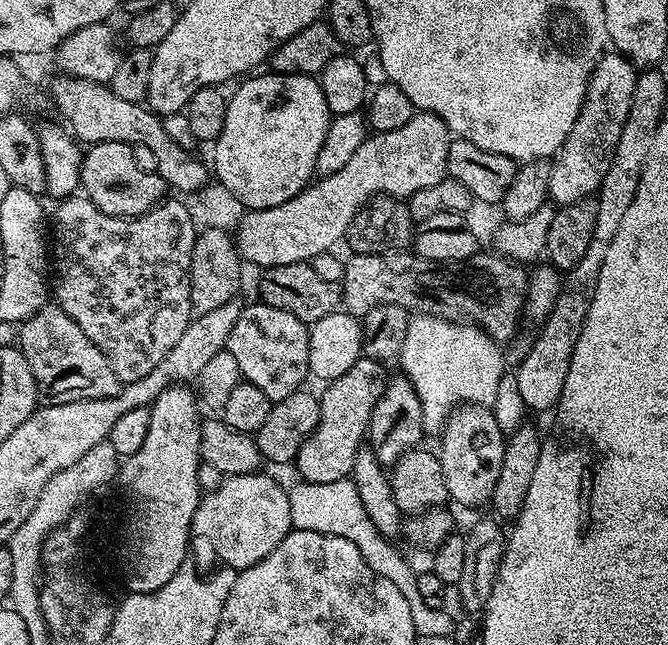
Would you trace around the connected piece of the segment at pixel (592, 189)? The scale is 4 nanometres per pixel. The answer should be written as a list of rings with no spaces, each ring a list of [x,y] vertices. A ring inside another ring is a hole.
[[[608,50],[600,57],[588,78],[588,93],[582,102],[578,122],[552,164],[548,194],[553,205],[573,204],[599,193],[602,178],[606,178],[610,162],[614,162],[614,150],[618,138],[622,138],[622,126],[626,126],[626,118],[630,115],[637,75],[637,65],[621,52]]]

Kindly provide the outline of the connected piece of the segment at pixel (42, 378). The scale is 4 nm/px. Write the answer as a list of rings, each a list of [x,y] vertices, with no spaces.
[[[60,307],[40,308],[21,323],[18,330],[20,353],[30,366],[30,374],[44,404],[110,398],[118,394],[122,385],[110,362],[106,362],[106,354],[102,354],[102,350],[98,350],[98,346],[94,346],[86,334],[82,334],[82,326],[78,326],[78,322],[74,322],[74,318],[70,318],[70,314],[66,314]]]

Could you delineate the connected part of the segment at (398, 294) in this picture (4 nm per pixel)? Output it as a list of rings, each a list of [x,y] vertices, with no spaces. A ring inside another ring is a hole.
[[[412,250],[349,255],[344,264],[343,311],[362,318],[374,306],[402,306],[412,314],[474,324],[497,342],[511,341],[525,315],[529,269],[507,256],[483,252],[459,264],[430,262]]]

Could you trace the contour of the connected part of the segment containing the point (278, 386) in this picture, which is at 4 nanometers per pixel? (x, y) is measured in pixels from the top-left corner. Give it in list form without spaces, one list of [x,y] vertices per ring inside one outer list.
[[[255,302],[241,307],[238,322],[230,330],[227,351],[234,354],[238,361],[238,370],[247,383],[258,386],[266,398],[273,402],[290,398],[290,394],[305,387],[304,379],[309,379],[310,342],[309,325],[303,324],[294,314],[278,310],[263,302]]]

